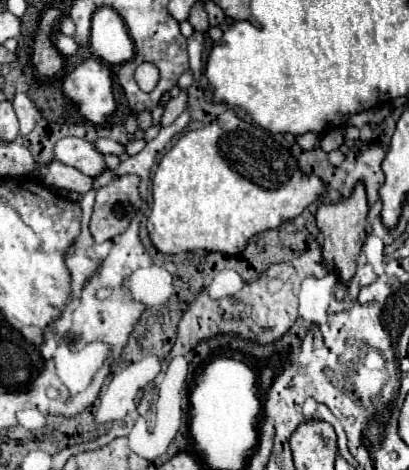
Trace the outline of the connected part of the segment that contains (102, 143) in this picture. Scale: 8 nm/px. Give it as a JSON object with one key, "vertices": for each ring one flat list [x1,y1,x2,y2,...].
{"vertices":[[101,137,101,139,97,139,93,145,95,145,95,149,97,149,99,153,103,153,103,155,113,153,113,155,120,156,125,152,125,145,113,141,113,139,109,139,109,137]]}

